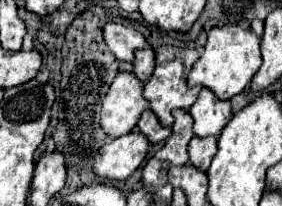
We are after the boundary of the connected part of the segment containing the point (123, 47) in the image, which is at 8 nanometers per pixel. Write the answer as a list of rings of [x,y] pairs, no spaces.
[[[108,21],[104,25],[104,41],[118,61],[128,61],[128,63],[132,61],[134,51],[146,45],[144,35],[138,33],[134,27],[120,25],[114,21]]]

